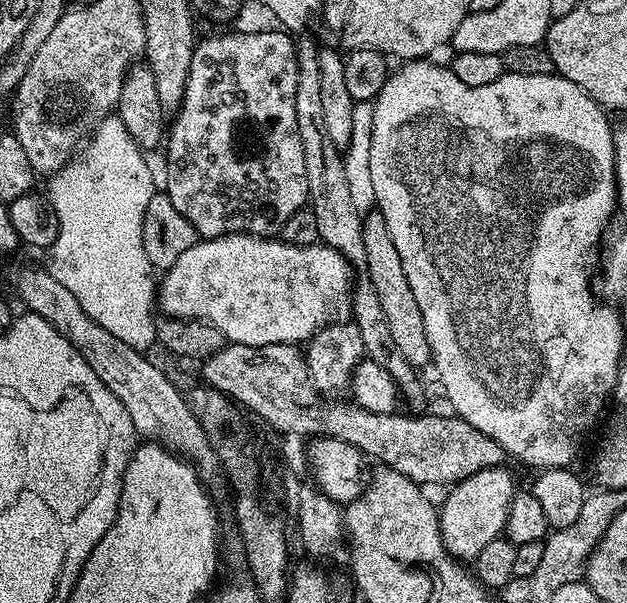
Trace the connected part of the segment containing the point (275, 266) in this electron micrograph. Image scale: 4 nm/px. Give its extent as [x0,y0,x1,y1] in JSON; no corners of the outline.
[158,234,354,346]

